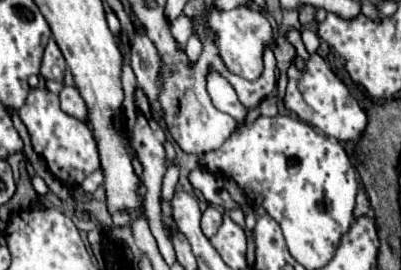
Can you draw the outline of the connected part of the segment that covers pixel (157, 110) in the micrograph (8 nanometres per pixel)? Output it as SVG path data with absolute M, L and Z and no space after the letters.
M135 31L135 43L131 45L131 65L137 75L139 89L149 99L153 119L161 121L163 111L159 105L159 91L161 91L159 71L163 63L161 63L161 55L157 53L153 41L147 35L139 35L139 31Z

